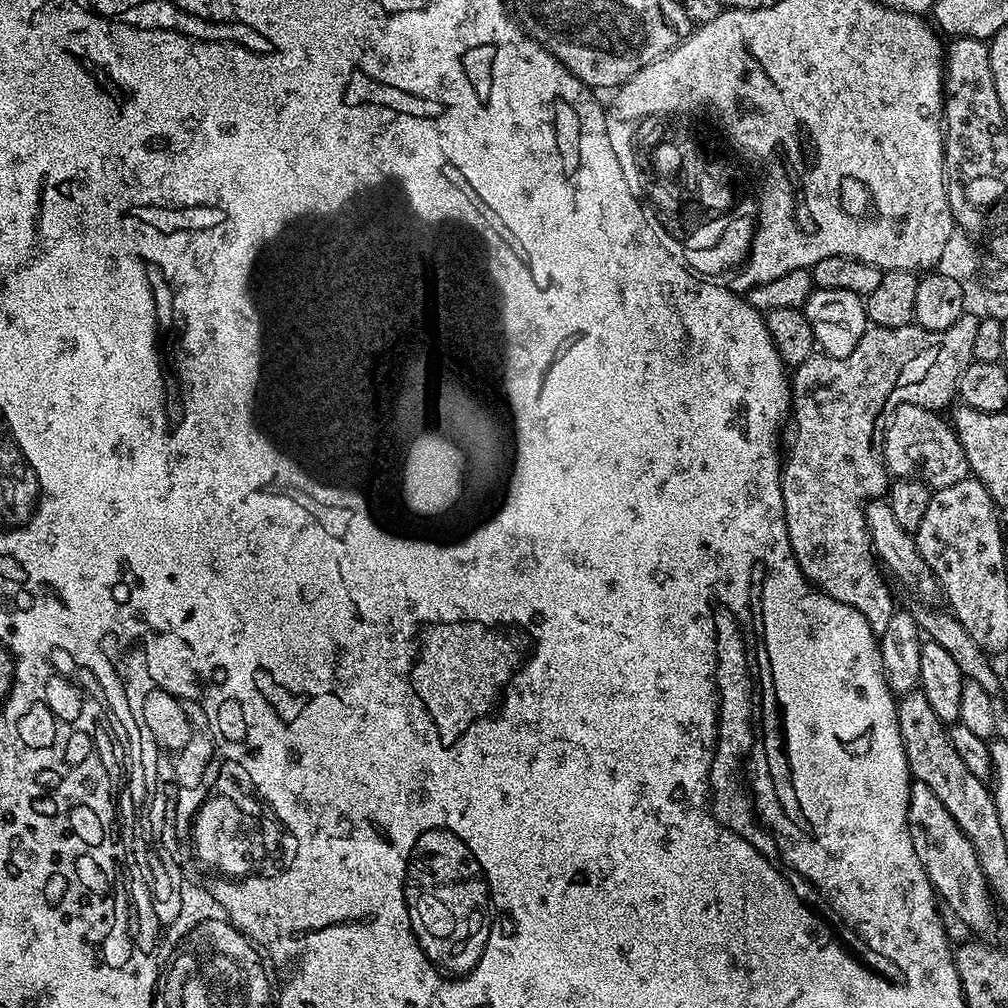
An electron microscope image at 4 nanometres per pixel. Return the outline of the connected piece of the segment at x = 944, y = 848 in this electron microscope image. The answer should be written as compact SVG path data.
M917 780L911 781L912 789L908 799L908 829L914 848L926 874L930 878L936 895L948 903L948 908L968 928L976 932L988 932L998 921L998 905L988 886L988 879L978 862L978 854L958 826L950 818L950 810L938 802L938 794Z

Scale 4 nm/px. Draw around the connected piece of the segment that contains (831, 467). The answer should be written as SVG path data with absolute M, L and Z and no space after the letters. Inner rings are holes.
M965 314L954 326L946 326L941 332L931 332L915 322L897 328L872 326L846 358L814 354L806 358L806 362L795 365L790 376L792 437L788 440L788 457L783 457L780 469L787 547L791 555L792 552L796 555L796 564L804 571L801 572L803 579L834 598L836 603L854 606L854 610L870 622L870 630L877 634L886 630L894 605L892 592L884 581L885 573L872 550L864 509L869 502L881 499L890 483L884 461L885 417L903 404L944 410L957 399L956 387L962 370L973 361L974 337L980 319L979 315Z

